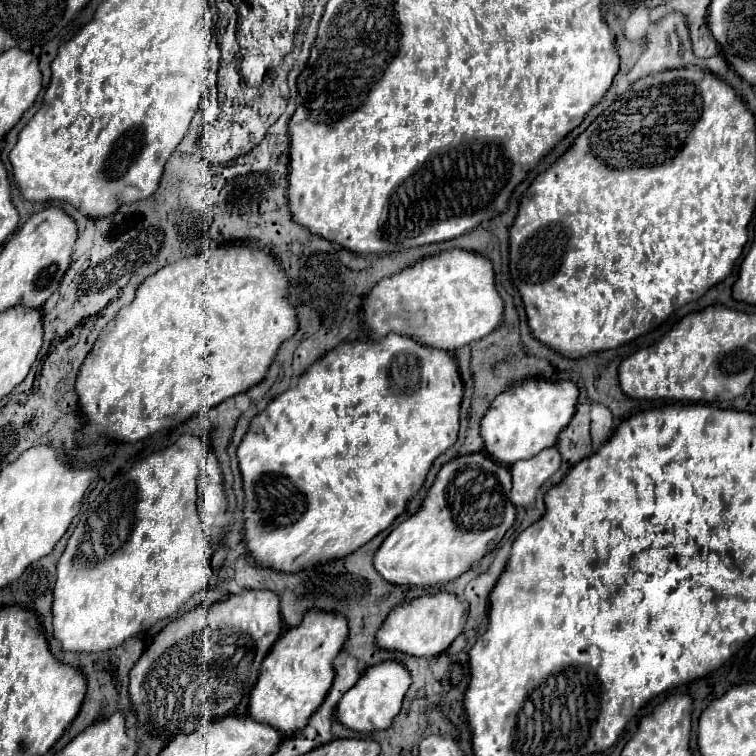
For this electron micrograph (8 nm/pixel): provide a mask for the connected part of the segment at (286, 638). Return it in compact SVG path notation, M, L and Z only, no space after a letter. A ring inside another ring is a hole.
M322 610L306 612L304 620L296 628L286 630L278 638L278 642L272 646L270 654L264 658L262 668L260 668L260 678L250 692L250 702L248 702L250 718L272 726L274 730L278 730L284 736L292 736L292 734L304 730L306 722L310 720L314 710L324 702L324 698L332 686L332 680L334 680L332 662L338 656L338 652L342 650L346 636L348 636L348 622L342 614L322 612Z

